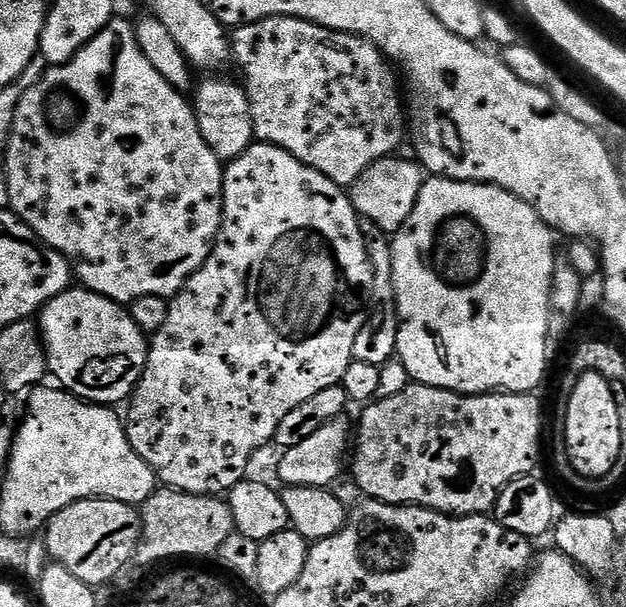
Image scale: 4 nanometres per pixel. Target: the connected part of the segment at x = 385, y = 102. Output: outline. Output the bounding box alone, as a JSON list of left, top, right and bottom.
[230,16,404,190]

